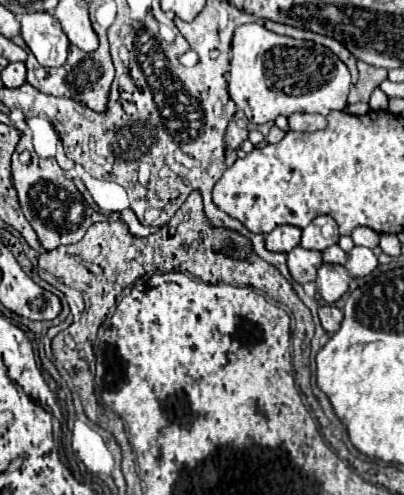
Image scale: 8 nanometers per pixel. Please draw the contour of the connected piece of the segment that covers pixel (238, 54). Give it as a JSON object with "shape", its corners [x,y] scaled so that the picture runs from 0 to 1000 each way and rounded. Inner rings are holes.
{"shape":[[[639,46],[594,51],[579,63],[564,176],[569,200],[629,253],[678,244],[688,232],[713,236],[733,224],[792,232],[817,224],[906,232],[916,224],[906,208],[856,208],[866,184],[866,147],[817,99],[772,83],[738,83],[673,67]]]}

